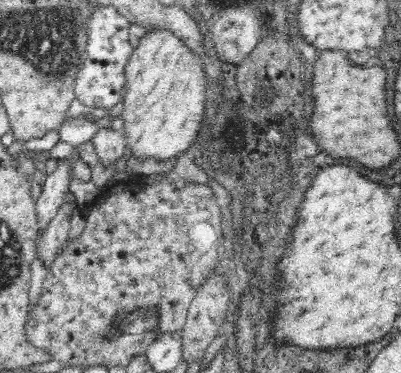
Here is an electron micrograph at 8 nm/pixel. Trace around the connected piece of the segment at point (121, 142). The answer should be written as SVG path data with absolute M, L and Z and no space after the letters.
M110 126L97 130L97 134L93 138L93 146L103 167L108 168L124 156L128 140L124 130L115 130Z

